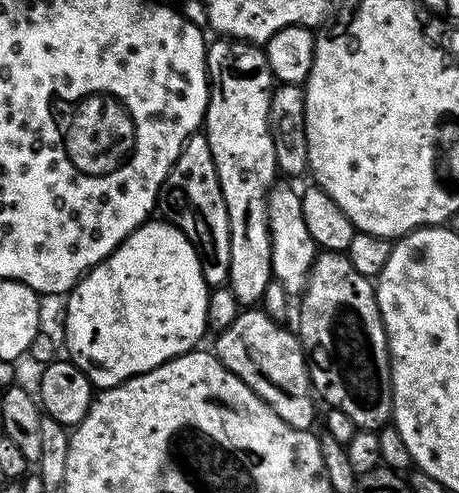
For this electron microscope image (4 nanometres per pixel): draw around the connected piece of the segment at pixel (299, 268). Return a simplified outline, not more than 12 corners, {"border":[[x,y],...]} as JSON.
{"border":[[297,188],[267,194],[271,275],[302,298],[317,246]]}

